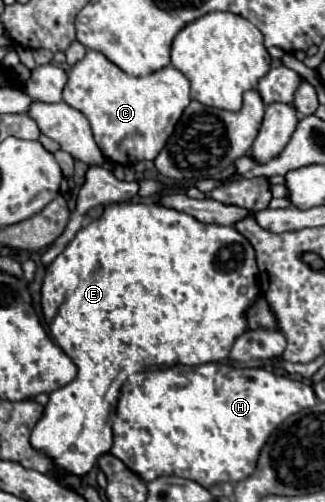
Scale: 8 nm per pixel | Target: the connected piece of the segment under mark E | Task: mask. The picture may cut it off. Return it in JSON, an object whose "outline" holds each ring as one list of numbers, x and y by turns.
{"outline":[[114,203,108,205,102,213,100,219,92,221,90,225,82,227,76,237,66,245,66,249,52,261,52,265,46,269,44,275,44,285,42,285,42,311,44,311,44,321,54,337,54,341,62,347,62,351,78,365,78,375,72,383,56,389,50,393,48,403,44,405,42,417,32,429,30,443,34,449,42,451,46,457,52,459,54,463,54,477,62,479,66,475,76,475,84,477,98,461,100,455,110,451,112,447,112,423,110,423,110,413,116,409,118,397,122,383,128,379,128,375,136,371,144,371,150,367,170,367,170,365,202,365,202,363,214,363,222,361,228,357,230,347,238,335,242,335,248,327,246,313,248,309,256,303,260,295,258,287,258,265,256,265,256,255,246,237,242,237,234,227,218,225,218,237,216,237,216,225,204,225,196,221,194,217,186,213,178,213,174,209,160,207,156,203,144,205,144,203]]}

